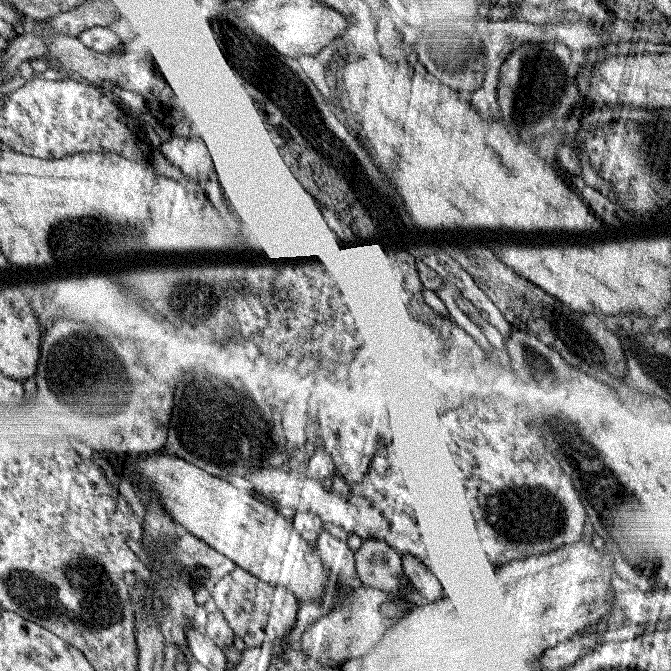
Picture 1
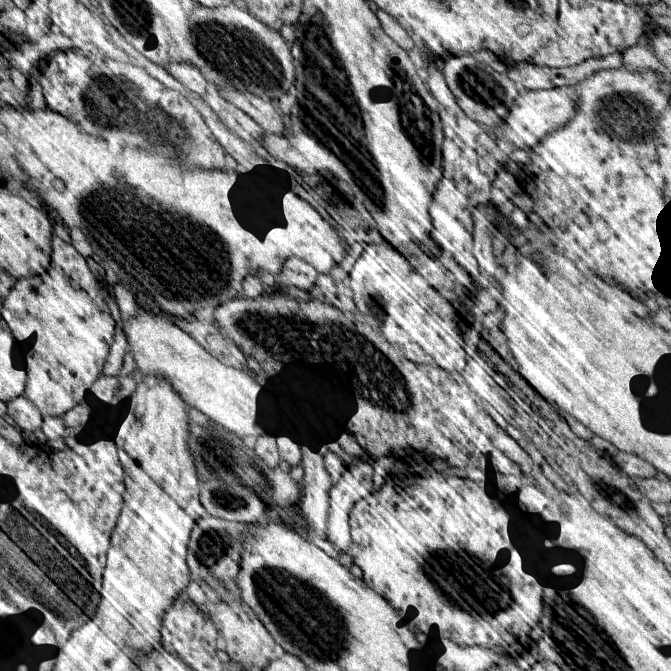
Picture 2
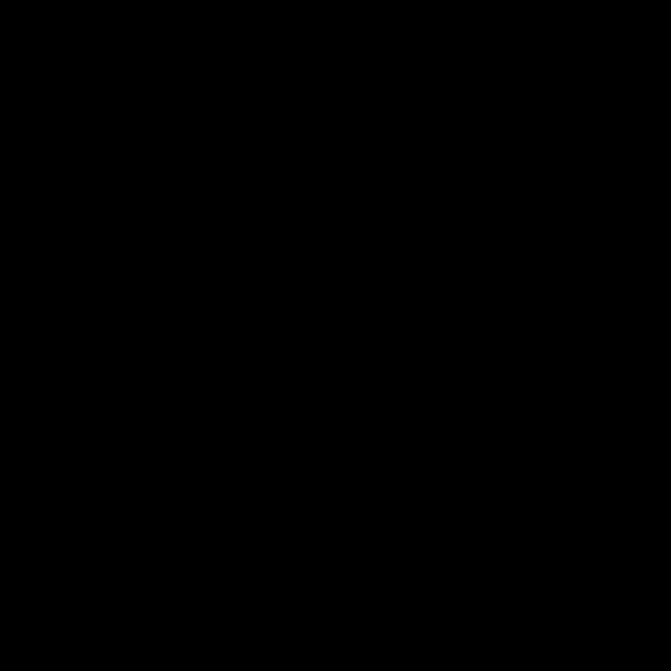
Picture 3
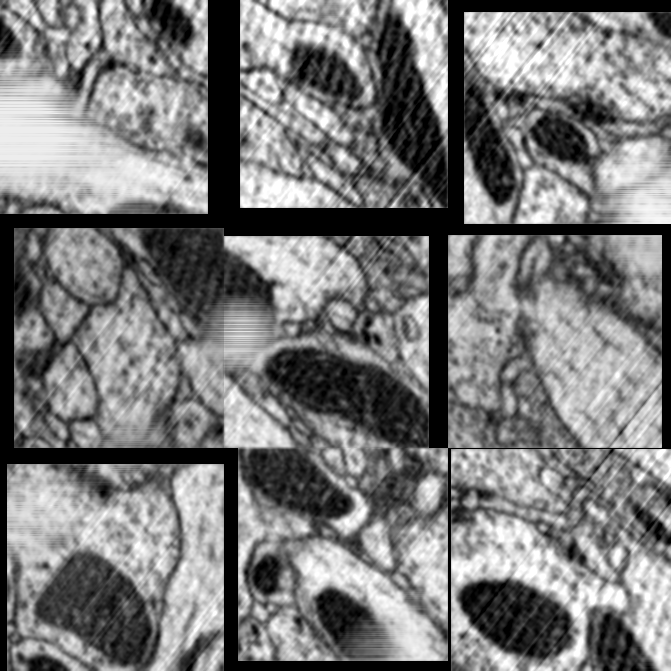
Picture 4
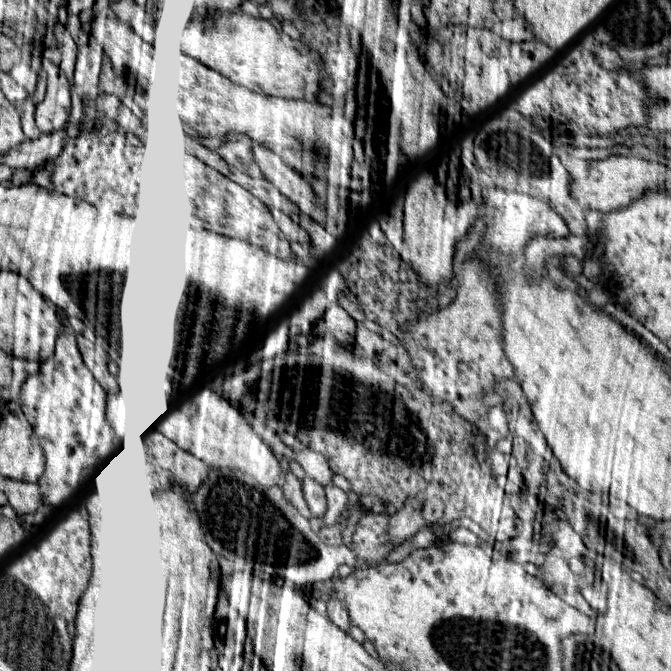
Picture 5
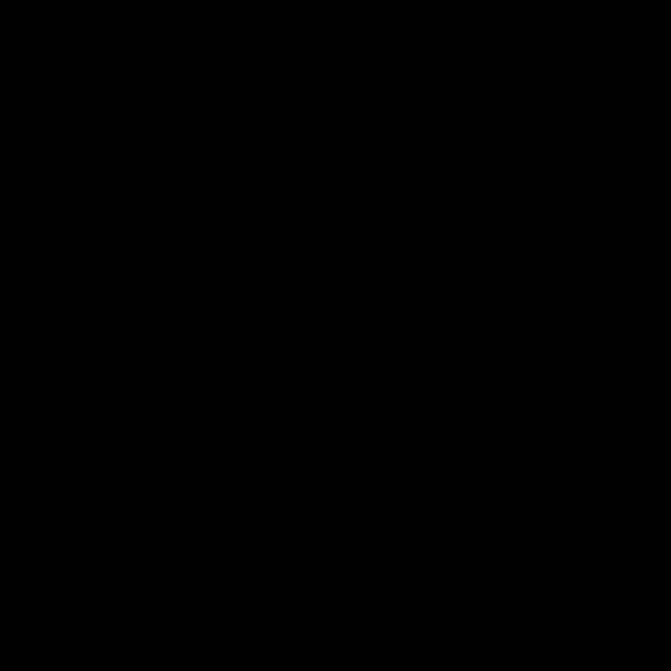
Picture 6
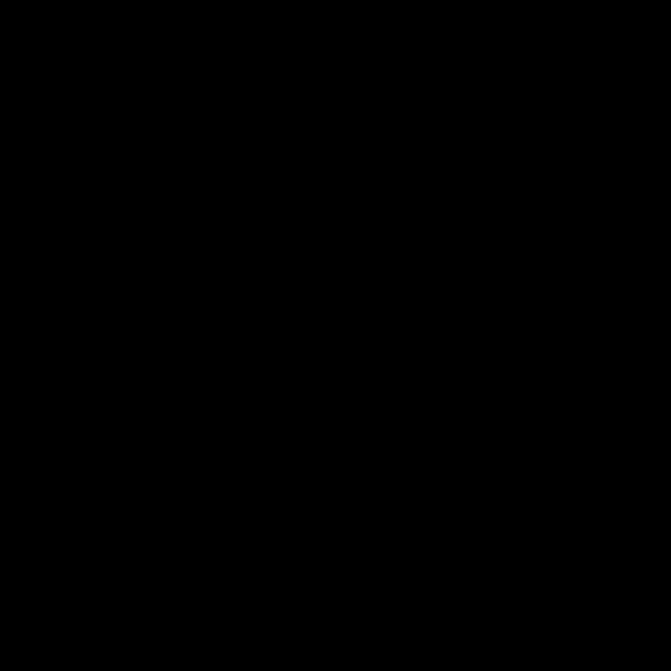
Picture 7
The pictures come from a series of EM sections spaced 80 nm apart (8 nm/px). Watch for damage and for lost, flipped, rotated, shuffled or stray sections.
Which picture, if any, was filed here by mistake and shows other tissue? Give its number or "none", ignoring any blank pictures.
none

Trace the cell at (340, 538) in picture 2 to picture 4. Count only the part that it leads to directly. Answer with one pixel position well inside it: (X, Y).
(431, 489)

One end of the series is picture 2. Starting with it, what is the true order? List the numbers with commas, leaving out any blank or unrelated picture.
2, 4, 5, 1

